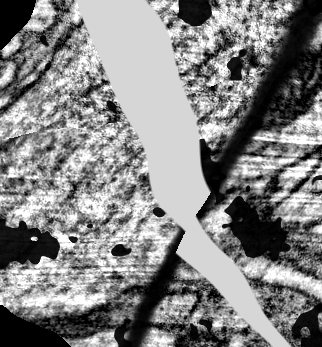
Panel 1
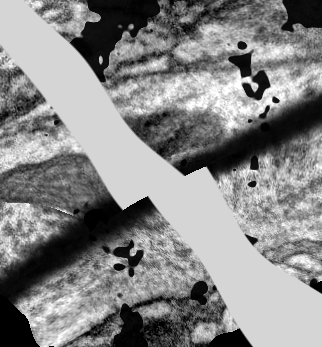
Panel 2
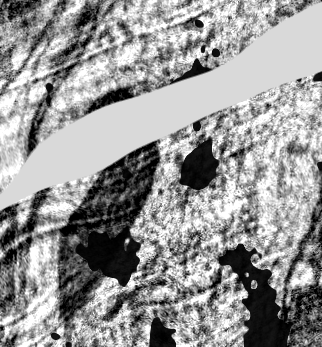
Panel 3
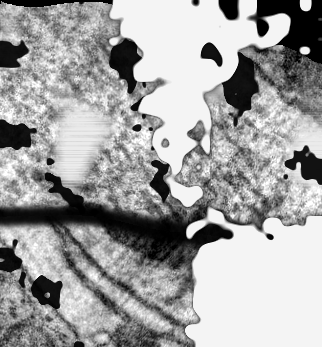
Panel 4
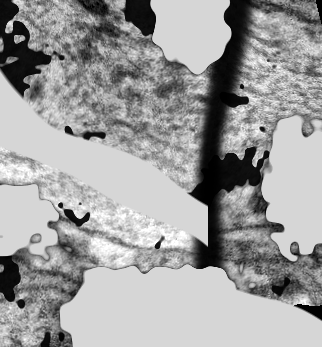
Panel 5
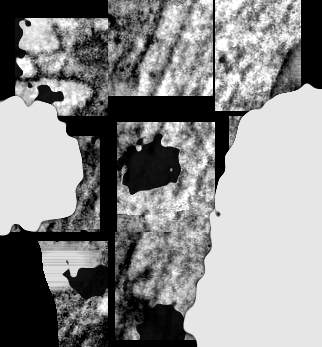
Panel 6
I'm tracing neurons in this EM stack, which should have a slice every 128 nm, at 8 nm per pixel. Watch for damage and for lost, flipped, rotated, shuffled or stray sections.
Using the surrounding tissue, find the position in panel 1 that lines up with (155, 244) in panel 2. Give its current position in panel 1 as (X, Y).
(90, 75)

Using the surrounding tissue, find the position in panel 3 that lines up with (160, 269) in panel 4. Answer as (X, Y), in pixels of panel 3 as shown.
(69, 243)

